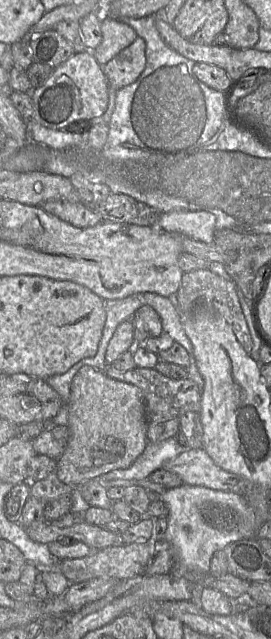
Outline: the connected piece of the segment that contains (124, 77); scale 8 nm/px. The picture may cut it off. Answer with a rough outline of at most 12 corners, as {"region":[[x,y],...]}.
{"region":[[144,39],[103,66],[109,87],[120,90],[146,66]]}

